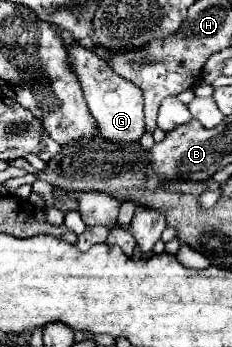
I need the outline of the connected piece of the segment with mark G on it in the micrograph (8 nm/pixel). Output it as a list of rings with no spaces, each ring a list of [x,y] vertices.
[[[71,41],[67,45],[67,51],[69,51],[69,65],[73,67],[73,73],[79,79],[87,107],[91,115],[99,121],[99,135],[111,143],[139,141],[141,135],[145,133],[141,89],[137,89],[131,81],[121,79],[101,57],[93,55],[93,51],[81,47],[77,41]]]

